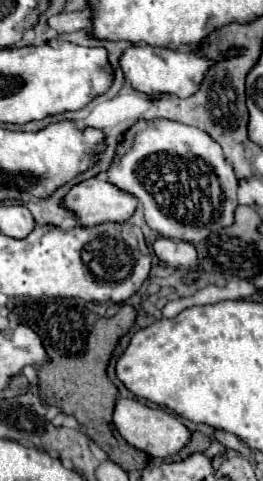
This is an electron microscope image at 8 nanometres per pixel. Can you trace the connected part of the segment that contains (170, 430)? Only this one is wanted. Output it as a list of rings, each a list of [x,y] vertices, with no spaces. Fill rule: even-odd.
[[[118,398],[116,400],[112,422],[114,422],[116,430],[120,432],[120,436],[132,448],[136,448],[140,452],[148,452],[148,454],[158,456],[158,458],[176,454],[190,440],[190,430],[176,416],[168,414],[162,408],[150,408],[150,406],[138,402],[138,400],[132,400],[132,398]]]

